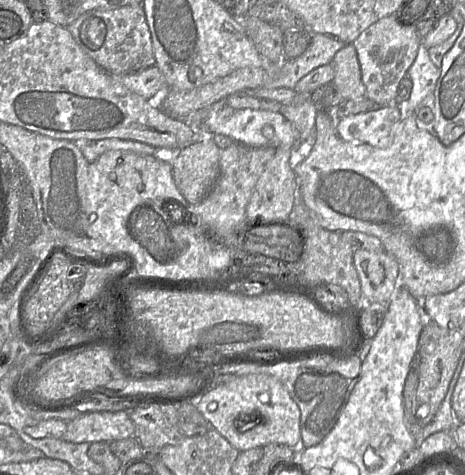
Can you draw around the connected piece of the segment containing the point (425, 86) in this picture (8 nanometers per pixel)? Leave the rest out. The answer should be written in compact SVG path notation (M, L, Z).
M424 45L419 46L417 56L407 75L412 80L413 85L410 97L398 105L402 117L416 112L424 104L428 95L434 92L440 76L440 69L431 61L428 48Z

